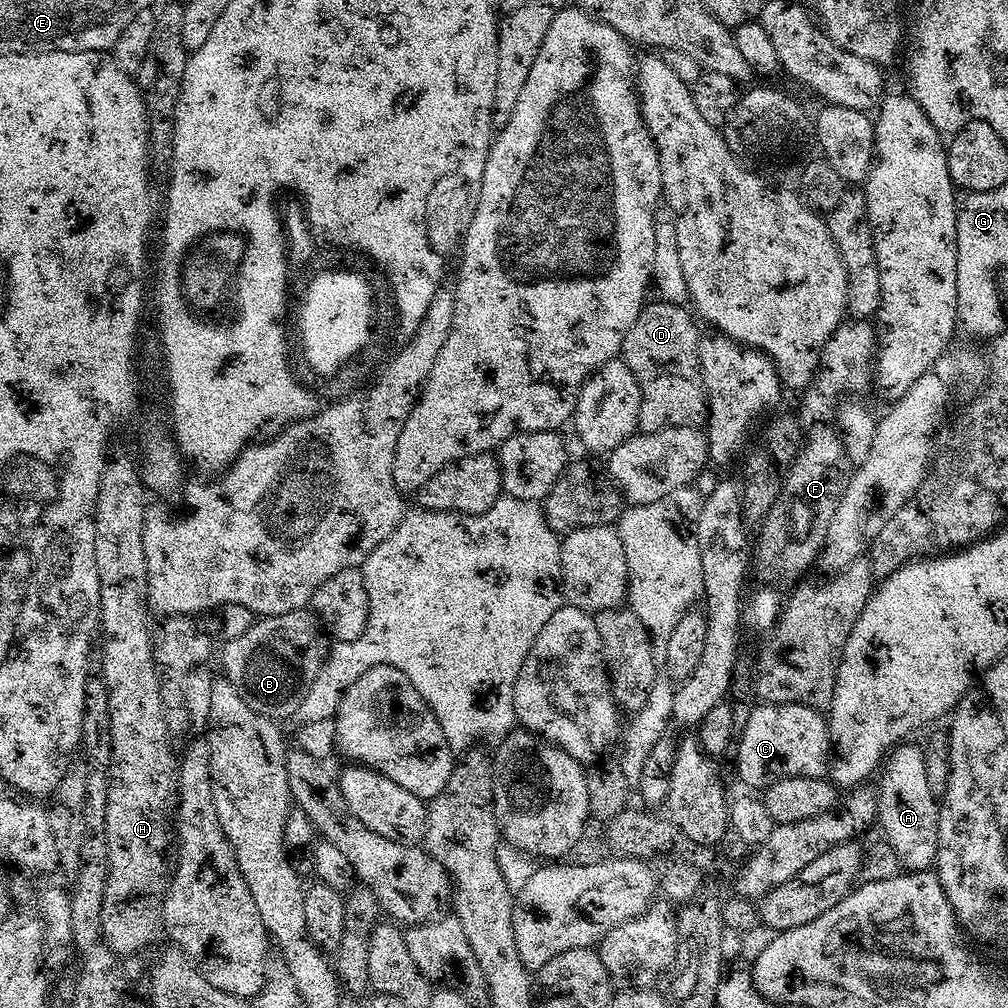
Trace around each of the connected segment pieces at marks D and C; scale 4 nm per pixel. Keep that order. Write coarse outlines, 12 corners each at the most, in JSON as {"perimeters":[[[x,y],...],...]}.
{"perimeters":[[[645,303],[622,349],[639,431],[703,425],[702,333]],[[757,703],[739,729],[745,789],[829,771],[823,711]]]}

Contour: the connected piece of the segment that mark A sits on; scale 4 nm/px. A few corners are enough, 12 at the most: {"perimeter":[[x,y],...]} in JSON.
{"perimeter":[[901,742],[879,769],[878,828],[905,869],[938,854],[938,798],[924,749]]}

